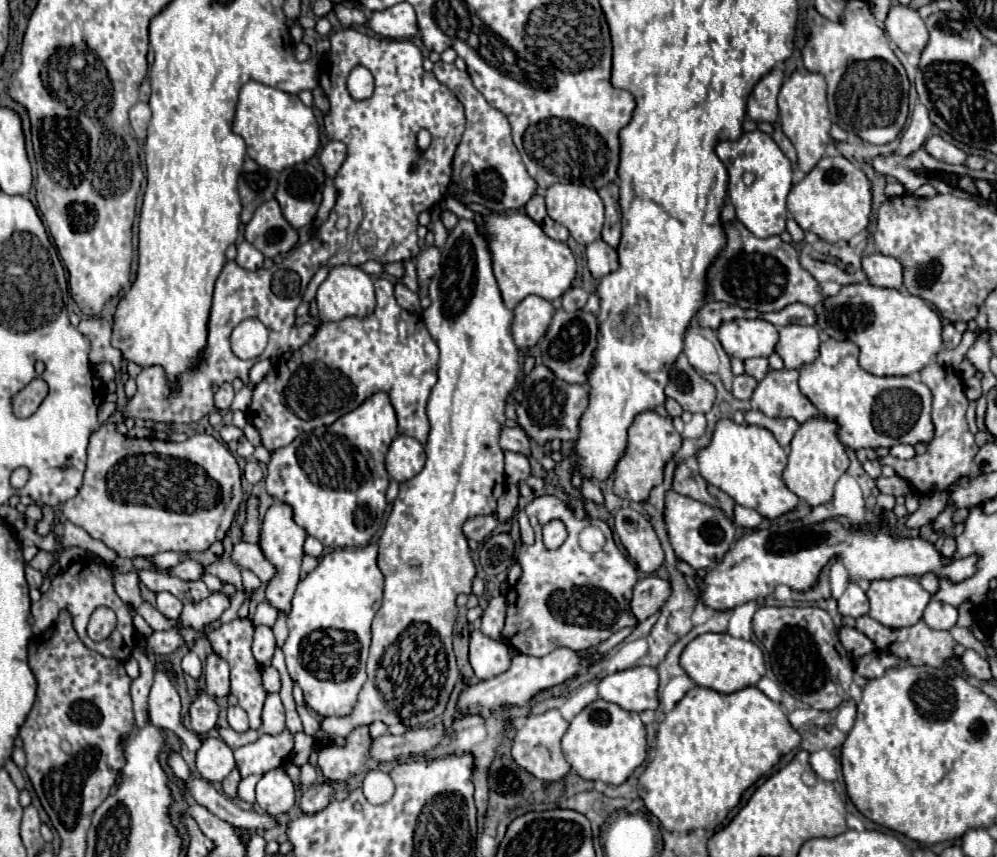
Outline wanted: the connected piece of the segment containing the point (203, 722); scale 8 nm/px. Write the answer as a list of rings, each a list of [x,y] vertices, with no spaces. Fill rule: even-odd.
[[[198,690],[198,694],[190,702],[190,728],[196,734],[210,732],[218,722],[218,704],[206,692]]]

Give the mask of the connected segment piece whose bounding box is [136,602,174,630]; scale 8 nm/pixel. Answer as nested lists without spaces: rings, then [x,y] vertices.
[[[142,602],[142,604],[136,608],[136,612],[138,612],[154,630],[166,630],[168,624],[174,624],[174,620],[164,618],[150,602]]]

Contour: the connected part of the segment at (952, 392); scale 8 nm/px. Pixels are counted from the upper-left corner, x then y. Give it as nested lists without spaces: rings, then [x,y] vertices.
[[[930,362],[920,370],[922,382],[932,390],[934,402],[932,402],[932,422],[936,428],[934,440],[928,444],[926,452],[920,456],[914,456],[912,460],[900,460],[894,456],[884,456],[880,458],[882,466],[892,466],[896,474],[906,480],[916,492],[920,494],[930,494],[930,492],[946,492],[950,490],[960,478],[976,478],[980,476],[980,468],[974,464],[974,456],[978,452],[978,446],[974,442],[972,432],[968,430],[968,420],[966,420],[966,408],[968,408],[968,398],[964,394],[962,380],[956,370],[938,366],[936,362]]]

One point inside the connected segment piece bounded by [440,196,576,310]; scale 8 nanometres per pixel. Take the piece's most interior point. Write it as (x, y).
(526, 262)

